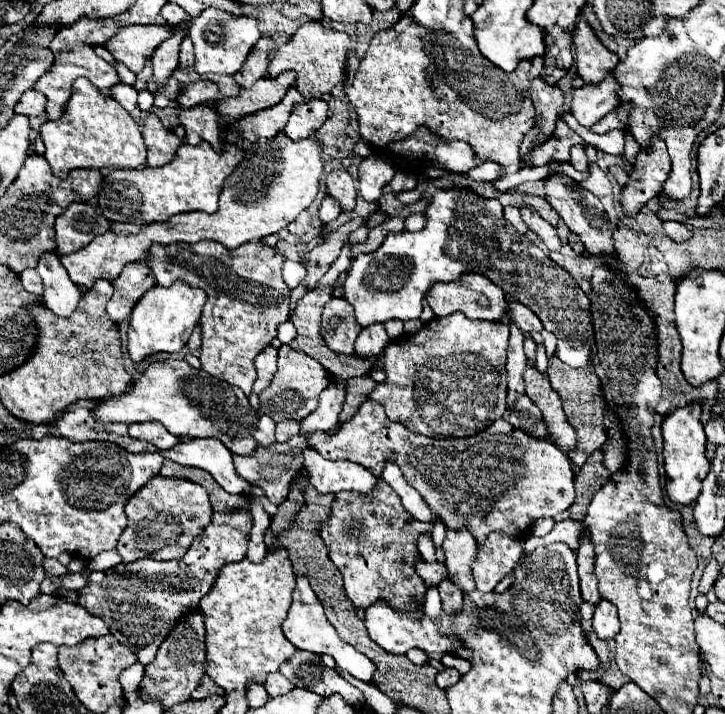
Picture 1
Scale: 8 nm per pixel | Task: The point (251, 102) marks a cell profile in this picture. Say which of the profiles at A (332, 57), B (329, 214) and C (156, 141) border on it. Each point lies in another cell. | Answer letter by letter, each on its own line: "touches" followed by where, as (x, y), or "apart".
A: touches (286, 71)
B: apart
C: apart

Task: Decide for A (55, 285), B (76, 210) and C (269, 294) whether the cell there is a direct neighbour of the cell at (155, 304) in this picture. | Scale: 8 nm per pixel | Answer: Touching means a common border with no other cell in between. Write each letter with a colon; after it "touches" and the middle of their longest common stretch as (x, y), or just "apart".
A: apart
B: apart
C: touches (192, 286)

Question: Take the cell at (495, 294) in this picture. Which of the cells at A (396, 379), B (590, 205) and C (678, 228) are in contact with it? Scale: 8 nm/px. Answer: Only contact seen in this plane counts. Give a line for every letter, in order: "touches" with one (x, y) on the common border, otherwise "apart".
A: touches (474, 319)
B: apart
C: apart

